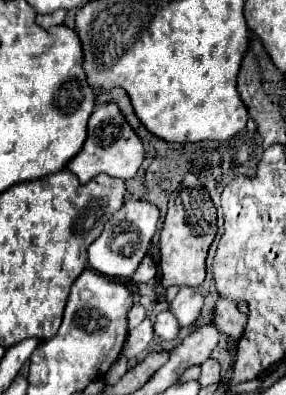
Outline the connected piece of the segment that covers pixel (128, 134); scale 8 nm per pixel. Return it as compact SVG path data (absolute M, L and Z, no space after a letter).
M107 101L105 105L99 105L93 111L93 115L89 119L87 141L85 141L83 149L69 161L67 169L71 173L75 173L81 183L87 183L89 179L93 179L99 173L107 173L111 177L129 181L139 171L139 167L143 163L143 157L145 157L145 149L143 149L143 143L141 143L139 135L125 121L125 115L121 113L121 109L117 109L117 103Z

